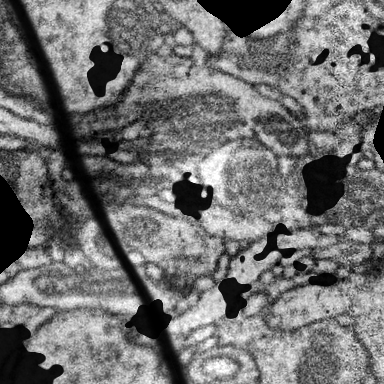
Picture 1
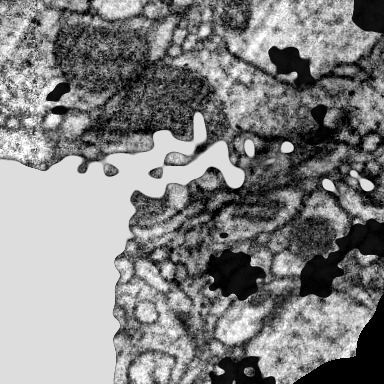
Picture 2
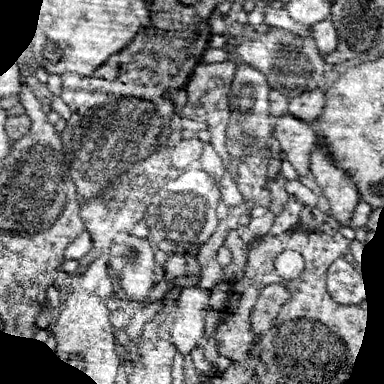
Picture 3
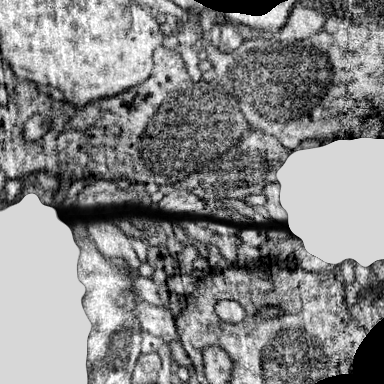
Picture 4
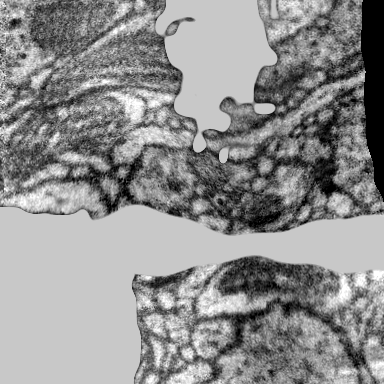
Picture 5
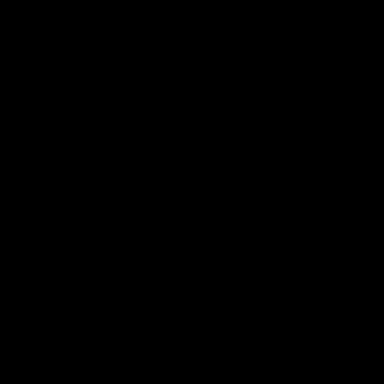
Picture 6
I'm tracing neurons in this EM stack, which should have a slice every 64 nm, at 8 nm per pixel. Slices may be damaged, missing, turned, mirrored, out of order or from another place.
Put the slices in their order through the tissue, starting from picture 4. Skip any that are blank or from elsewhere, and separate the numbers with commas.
4, 3, 2, 5, 1

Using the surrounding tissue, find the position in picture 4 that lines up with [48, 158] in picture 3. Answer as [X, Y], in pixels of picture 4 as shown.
[243, 83]

